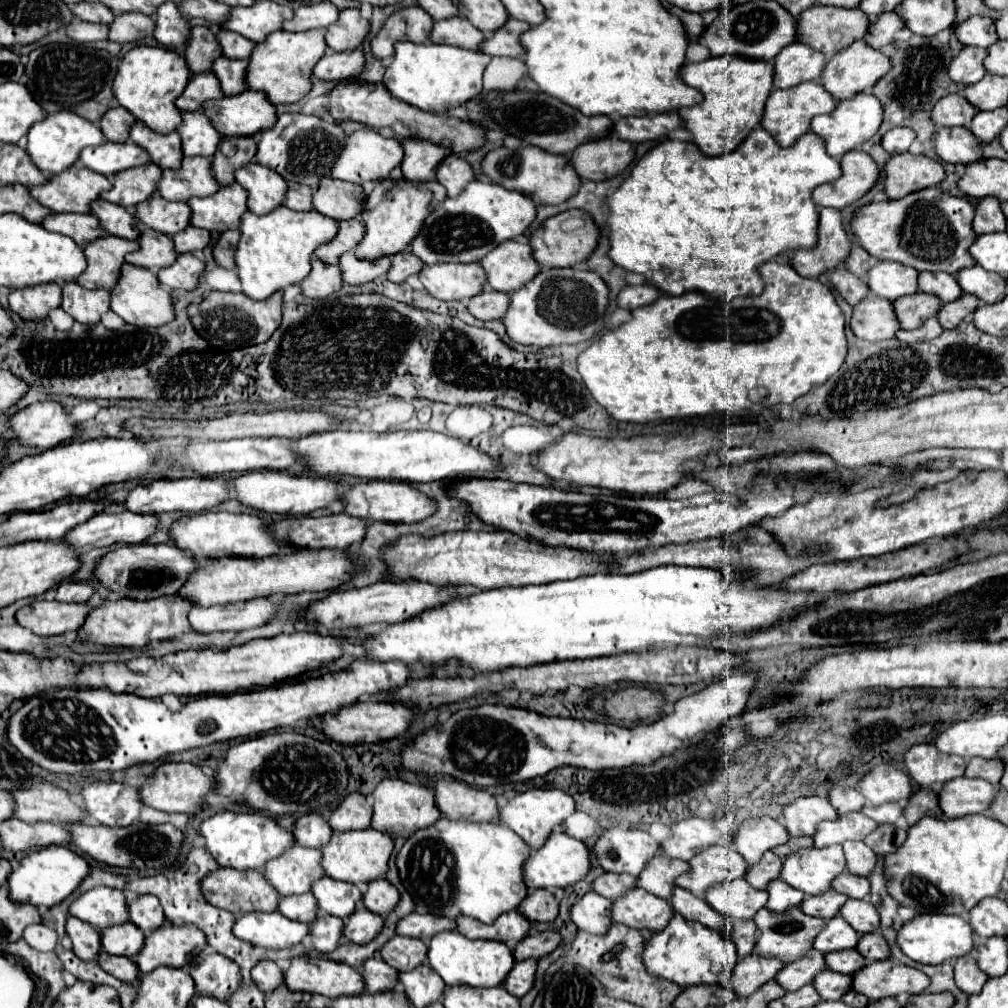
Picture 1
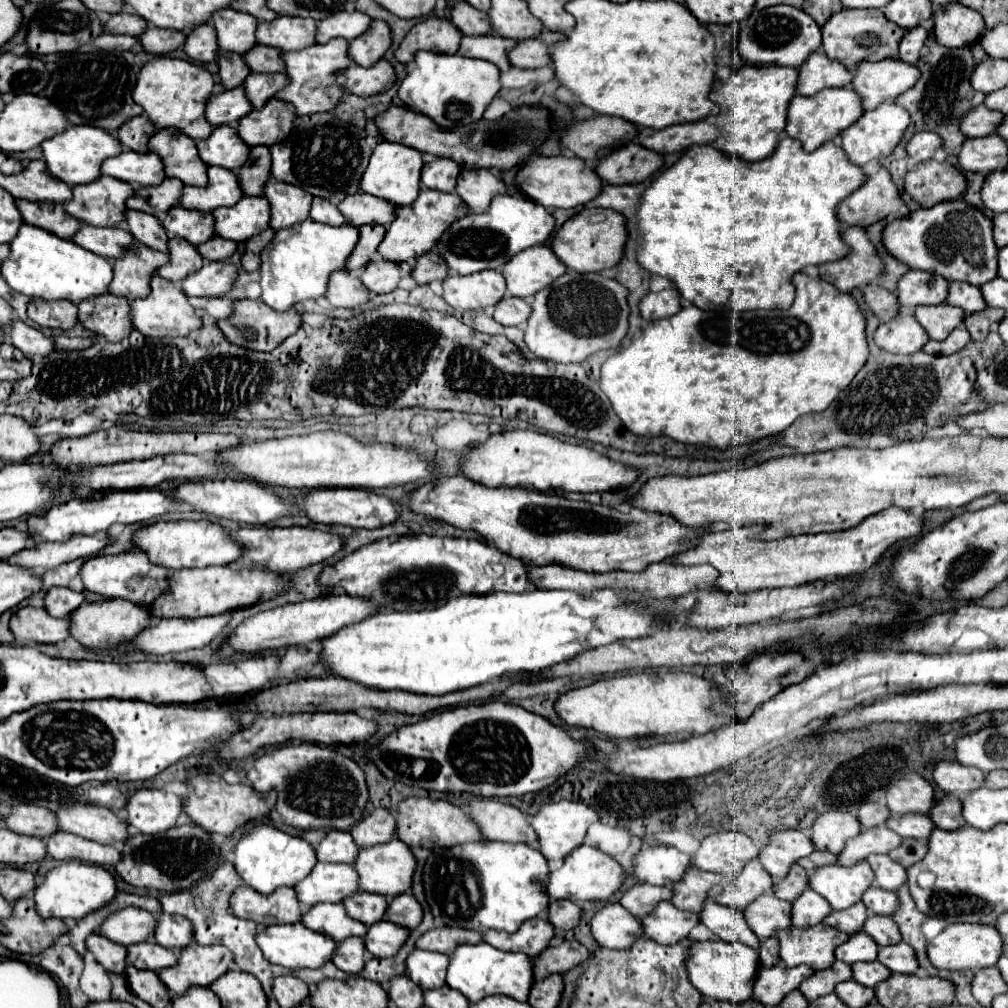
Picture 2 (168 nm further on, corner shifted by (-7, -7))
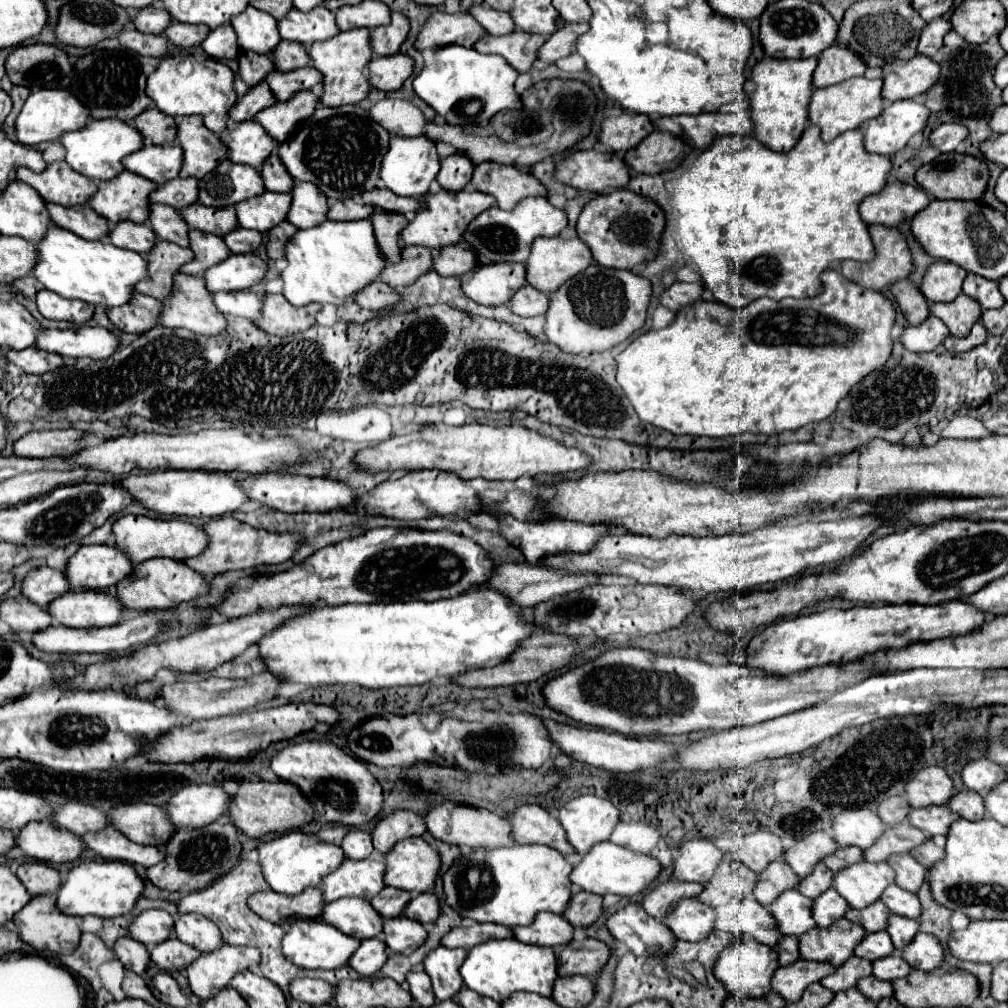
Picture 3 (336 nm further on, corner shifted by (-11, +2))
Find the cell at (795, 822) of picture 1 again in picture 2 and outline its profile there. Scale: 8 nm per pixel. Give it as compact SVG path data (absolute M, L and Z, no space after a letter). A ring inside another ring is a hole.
M824 811L814 819L812 825L812 843L818 851L830 851L840 853L844 847L844 841L854 837L860 831L860 823L854 815L846 811Z

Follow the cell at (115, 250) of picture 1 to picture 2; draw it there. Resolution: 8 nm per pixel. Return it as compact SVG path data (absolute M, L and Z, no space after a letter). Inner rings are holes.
M136 243L136 255L132 251L132 245L124 251L122 257L114 259L114 277L108 285L108 291L112 295L126 297L128 301L146 297L148 295L148 281L152 273L168 261L166 253L148 249L142 243Z

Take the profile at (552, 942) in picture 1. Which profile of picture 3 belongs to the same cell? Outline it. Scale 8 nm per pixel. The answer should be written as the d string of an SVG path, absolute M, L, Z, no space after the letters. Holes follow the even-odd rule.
M588 938L584 942L578 944L568 944L558 952L558 972L560 976L590 976L590 978L598 978L602 968L606 966L610 958L610 948L596 940L596 938Z

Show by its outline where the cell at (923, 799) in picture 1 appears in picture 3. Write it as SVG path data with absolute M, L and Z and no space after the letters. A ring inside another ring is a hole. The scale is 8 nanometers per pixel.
M964 790L964 792L958 792L956 796L952 796L950 802L948 802L948 808L952 808L962 818L972 820L972 822L982 820L986 816L986 808L984 808L982 796L972 792L972 790Z

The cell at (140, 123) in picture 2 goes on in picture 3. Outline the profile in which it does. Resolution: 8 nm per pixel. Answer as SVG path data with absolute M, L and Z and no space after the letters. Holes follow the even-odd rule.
M148 108L134 120L136 128L144 138L154 140L158 146L176 146L176 118L160 112L158 108Z

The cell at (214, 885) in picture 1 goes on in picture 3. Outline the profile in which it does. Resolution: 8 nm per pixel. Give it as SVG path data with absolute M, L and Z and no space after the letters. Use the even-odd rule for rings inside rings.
M308 888L308 890L304 890L304 892L298 894L298 896L286 896L286 894L276 894L276 892L268 890L268 892L260 892L260 894L250 896L248 906L250 906L258 916L262 916L262 918L268 920L268 922L274 922L274 924L290 924L290 922L302 920L302 918L304 918L304 920L320 918L320 908L324 908L324 898L320 896L320 888Z

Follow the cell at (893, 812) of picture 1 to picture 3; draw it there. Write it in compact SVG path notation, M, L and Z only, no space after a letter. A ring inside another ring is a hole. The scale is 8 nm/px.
M928 806L928 808L912 810L908 822L920 828L926 836L936 836L936 834L946 836L948 828L956 818L960 816L956 816L956 812L952 812L948 806Z

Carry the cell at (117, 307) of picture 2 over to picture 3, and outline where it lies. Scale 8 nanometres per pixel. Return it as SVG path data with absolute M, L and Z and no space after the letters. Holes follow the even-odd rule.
M138 294L130 304L108 308L106 312L118 330L142 334L158 324L162 308L164 308L162 300Z

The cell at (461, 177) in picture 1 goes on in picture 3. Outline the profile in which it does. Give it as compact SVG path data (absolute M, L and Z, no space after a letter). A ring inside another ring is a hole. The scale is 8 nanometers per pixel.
M482 162L474 168L470 186L478 192L490 194L498 200L498 206L508 210L528 196L546 196L544 184L530 172L522 172L516 166Z

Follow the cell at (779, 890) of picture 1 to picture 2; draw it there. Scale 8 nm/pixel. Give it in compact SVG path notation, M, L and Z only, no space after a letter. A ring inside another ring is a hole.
M810 887L804 889L804 893L792 903L792 925L794 927L808 927L820 923L828 913L830 905L824 897L820 897Z

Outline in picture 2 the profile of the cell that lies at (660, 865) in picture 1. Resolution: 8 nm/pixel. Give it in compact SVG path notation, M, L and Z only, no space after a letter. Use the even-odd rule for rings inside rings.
M688 867L684 871L684 877L680 881L676 881L676 885L672 885L670 903L682 911L700 913L702 903L706 899L706 891L720 881L724 881L722 875L700 871L696 867Z

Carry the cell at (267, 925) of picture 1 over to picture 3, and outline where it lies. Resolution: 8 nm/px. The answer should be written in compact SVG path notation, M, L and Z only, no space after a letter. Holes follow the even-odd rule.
M298 920L288 928L282 940L282 952L286 958L290 958L300 968L318 968L318 970L336 970L348 964L352 952L356 952L358 946L360 940L340 932L338 928L332 928L332 924L324 924L324 920Z

